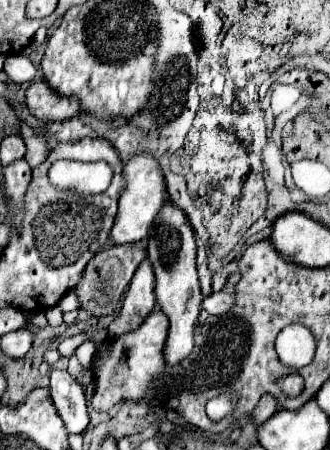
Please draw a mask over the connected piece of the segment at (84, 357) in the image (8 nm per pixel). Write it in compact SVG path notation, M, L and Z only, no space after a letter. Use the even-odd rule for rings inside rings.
M88 340L76 349L75 354L80 364L84 366L84 364L90 363L95 351L95 344Z

